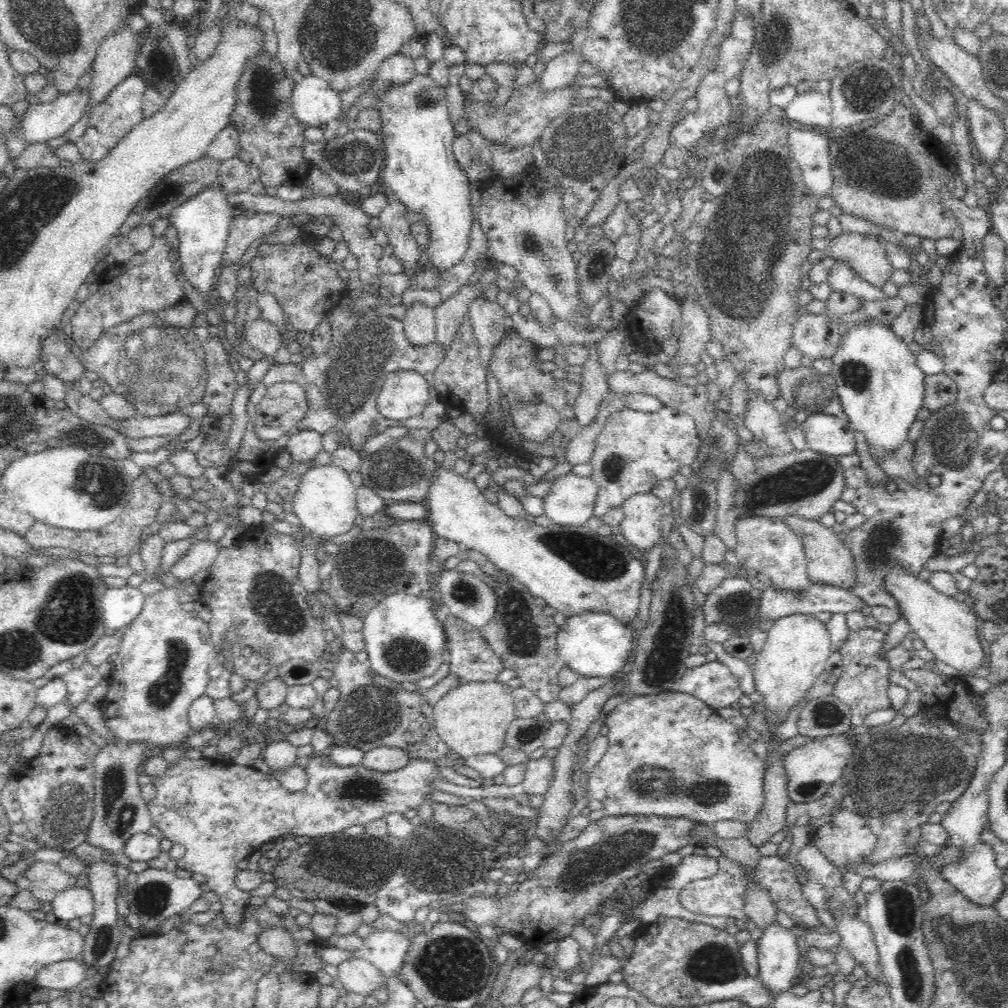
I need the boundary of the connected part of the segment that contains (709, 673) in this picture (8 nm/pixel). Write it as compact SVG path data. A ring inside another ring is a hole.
M718 659L694 670L687 670L672 685L672 691L694 696L694 699L702 701L715 711L730 707L743 696L738 678Z

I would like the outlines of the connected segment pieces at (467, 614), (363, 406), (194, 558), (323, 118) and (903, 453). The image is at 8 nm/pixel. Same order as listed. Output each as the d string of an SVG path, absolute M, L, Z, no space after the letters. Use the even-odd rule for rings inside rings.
M455 569L444 570L437 584L443 606L466 625L480 630L495 614L496 594L476 576Z
M349 295L344 297L329 314L326 314L332 329L332 348L326 354L319 357L313 354L309 359L304 359L301 365L273 364L268 369L264 378L249 396L246 431L237 452L232 451L228 445L222 447L216 443L219 430L214 428L220 426L220 421L211 426L203 446L195 454L197 461L203 467L224 467L226 458L229 458L229 468L235 468L242 475L254 474L254 472L260 472L260 470L266 470L272 466L272 458L266 458L266 452L281 447L282 442L272 445L266 443L256 434L253 422L257 406L265 397L268 388L286 381L303 386L306 389L307 402L309 402L307 415L294 431L316 431L323 435L332 430L341 430L349 436L351 448L355 451L362 449L362 444L369 436L376 436L386 428L390 428L391 425L395 425L377 409L380 389L384 379L391 372L415 370L422 374L431 388L430 402L426 404L426 408L418 416L400 421L397 423L398 425L406 426L408 429L426 429L432 432L441 425L442 421L446 420L448 408L438 398L436 389L434 390L434 375L438 366L445 359L448 349L436 342L428 349L418 348L406 339L402 321L384 315L374 315L374 313L368 313L369 317L361 317L361 313L350 316L348 306L350 306ZM249 464L256 468L249 470L246 467Z
M202 540L192 546L190 552L182 560L178 560L169 572L180 582L189 580L200 571L211 569L222 550L224 547L221 548L218 541Z
M316 76L302 77L289 101L293 116L308 128L324 128L341 114L341 100L330 86Z
M906 440L890 454L884 454L875 460L887 476L903 478L903 480L912 482L916 478L916 473L911 465L912 461L910 461L912 456L914 456L914 443Z

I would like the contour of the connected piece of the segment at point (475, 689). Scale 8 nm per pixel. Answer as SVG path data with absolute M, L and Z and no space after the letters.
M496 681L462 683L433 704L433 723L440 740L462 759L496 755L504 747L508 727L515 719L513 689Z

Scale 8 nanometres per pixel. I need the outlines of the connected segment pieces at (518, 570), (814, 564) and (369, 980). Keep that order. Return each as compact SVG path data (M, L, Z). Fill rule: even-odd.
M440 467L435 472L427 496L427 522L434 536L457 543L461 548L476 550L486 556L498 571L512 575L526 586L532 597L541 598L548 607L568 618L584 614L612 614L621 624L629 626L639 618L640 592L645 580L645 560L632 556L618 537L602 537L587 526L562 527L556 524L542 528L527 518L507 516L496 503L489 502L466 476Z
M799 514L786 516L783 521L803 543L807 561L807 576L812 583L826 583L845 589L854 587L855 567L853 557L846 544L839 539L839 534L832 528L826 528L818 520L810 520Z
M360 957L344 960L337 969L336 979L342 982L345 992L362 995L364 998L373 996L379 990L387 992L389 986L386 976Z

